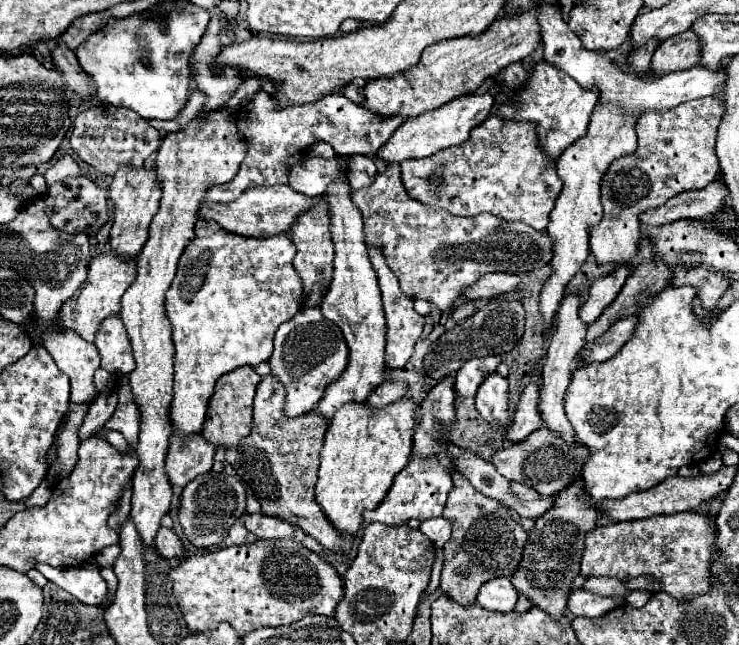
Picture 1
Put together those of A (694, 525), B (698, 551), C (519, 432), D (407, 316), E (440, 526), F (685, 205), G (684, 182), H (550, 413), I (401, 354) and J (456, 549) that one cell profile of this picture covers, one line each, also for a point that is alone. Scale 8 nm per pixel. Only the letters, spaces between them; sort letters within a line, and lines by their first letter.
A B
C
D I
E
F
G
H
J

